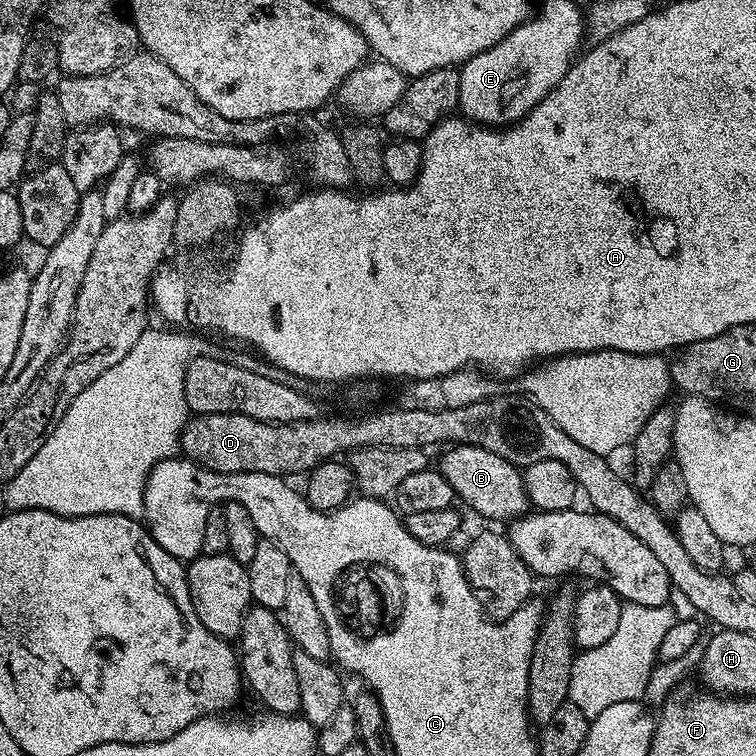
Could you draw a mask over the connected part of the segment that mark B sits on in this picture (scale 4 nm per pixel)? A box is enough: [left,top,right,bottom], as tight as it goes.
[438,444,529,522]

